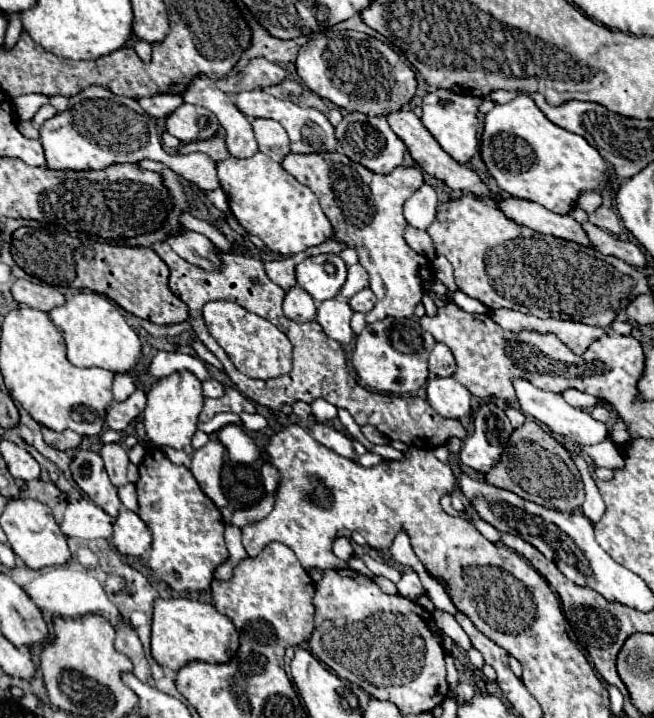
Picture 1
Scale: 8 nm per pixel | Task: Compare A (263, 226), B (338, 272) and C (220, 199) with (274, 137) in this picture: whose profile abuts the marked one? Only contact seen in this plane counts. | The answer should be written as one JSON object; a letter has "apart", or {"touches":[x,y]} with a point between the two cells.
{"A":{"touches":[270,156]},"B":"apart","C":"apart"}

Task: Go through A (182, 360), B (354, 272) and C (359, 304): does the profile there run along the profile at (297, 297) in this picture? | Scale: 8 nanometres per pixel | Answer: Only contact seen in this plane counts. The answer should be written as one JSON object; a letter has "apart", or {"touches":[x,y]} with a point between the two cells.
{"A":"apart","B":"apart","C":"apart"}

